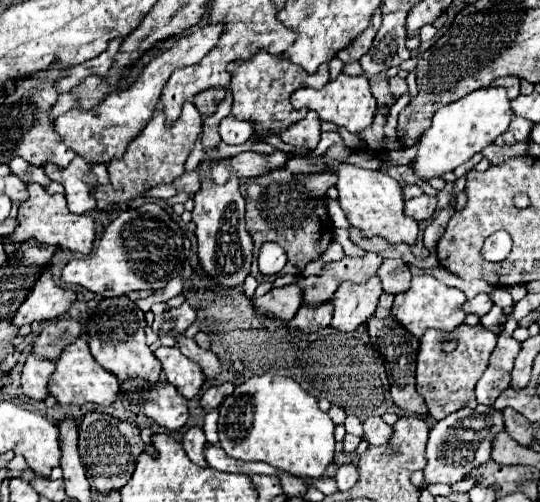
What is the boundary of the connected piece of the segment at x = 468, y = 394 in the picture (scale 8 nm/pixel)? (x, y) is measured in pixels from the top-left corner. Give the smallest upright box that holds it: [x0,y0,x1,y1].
[417,323,497,419]

